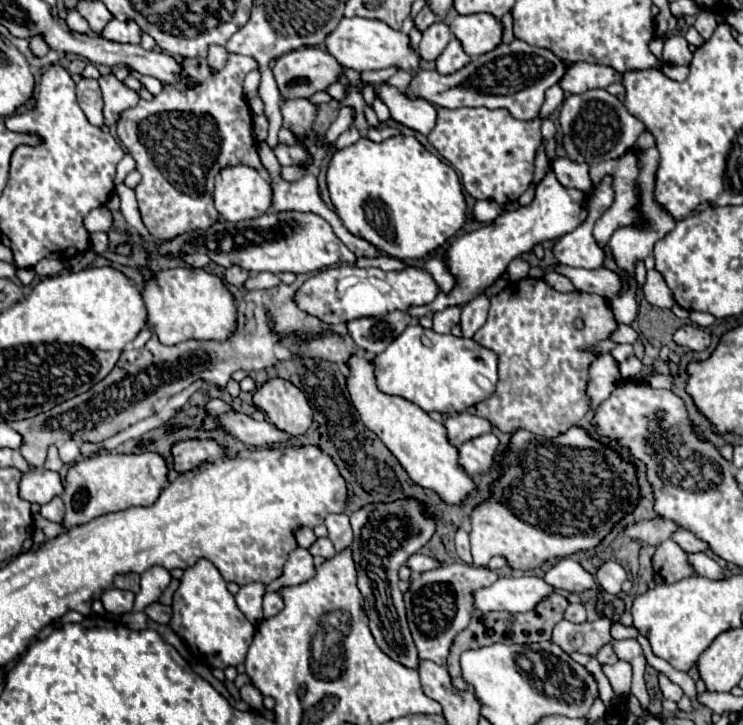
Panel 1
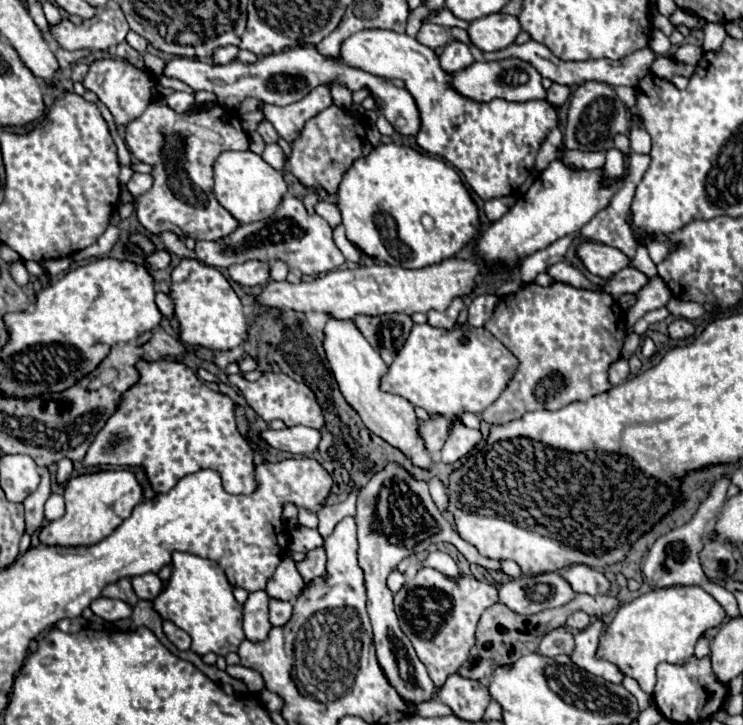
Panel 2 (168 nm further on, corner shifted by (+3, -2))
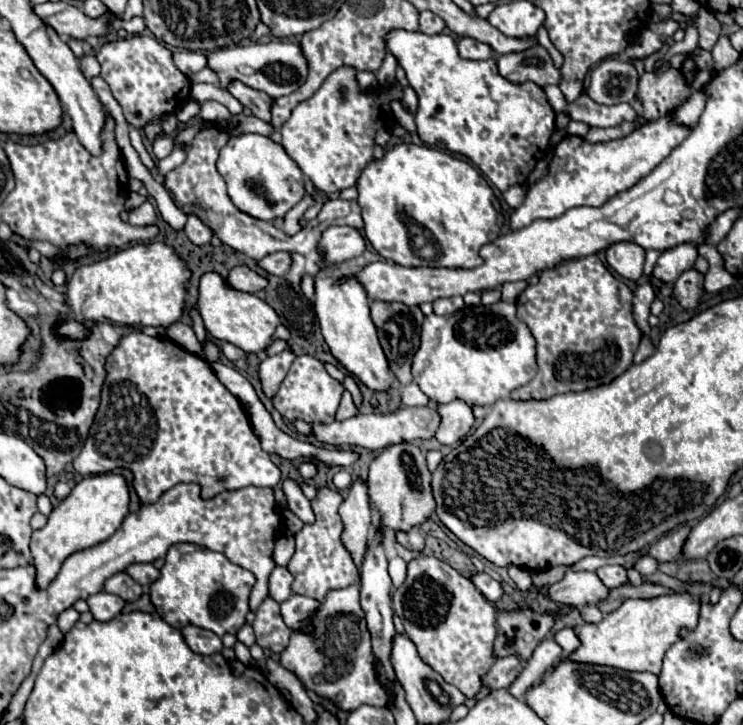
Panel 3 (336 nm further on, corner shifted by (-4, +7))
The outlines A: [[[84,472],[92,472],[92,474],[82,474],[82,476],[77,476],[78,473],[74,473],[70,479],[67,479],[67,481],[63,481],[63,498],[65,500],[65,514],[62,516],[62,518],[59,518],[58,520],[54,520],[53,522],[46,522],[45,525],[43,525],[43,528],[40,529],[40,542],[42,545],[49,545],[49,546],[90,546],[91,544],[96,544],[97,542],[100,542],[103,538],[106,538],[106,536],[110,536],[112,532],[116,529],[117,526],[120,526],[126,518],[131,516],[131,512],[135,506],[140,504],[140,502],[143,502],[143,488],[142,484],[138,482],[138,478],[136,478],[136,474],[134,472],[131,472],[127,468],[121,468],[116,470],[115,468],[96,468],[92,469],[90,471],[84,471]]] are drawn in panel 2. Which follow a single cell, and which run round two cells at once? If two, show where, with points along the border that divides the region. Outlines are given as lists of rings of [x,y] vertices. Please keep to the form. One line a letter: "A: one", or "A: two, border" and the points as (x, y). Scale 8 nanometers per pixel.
A: one

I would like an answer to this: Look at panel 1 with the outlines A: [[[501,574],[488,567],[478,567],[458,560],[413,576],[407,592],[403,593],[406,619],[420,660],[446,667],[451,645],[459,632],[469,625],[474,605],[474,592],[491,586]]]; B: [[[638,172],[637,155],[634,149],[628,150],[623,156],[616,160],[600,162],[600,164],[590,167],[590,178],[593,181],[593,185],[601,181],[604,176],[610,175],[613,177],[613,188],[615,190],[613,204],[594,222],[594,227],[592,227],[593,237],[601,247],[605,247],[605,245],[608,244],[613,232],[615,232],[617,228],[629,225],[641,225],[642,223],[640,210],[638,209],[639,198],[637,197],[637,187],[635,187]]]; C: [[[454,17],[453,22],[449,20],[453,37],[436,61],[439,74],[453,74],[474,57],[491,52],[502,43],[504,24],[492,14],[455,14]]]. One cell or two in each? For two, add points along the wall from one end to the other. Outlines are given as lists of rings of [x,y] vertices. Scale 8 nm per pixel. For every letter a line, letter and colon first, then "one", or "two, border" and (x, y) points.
A: one
B: one
C: two, border (453, 37), (460, 42), (462, 48), (472, 58)

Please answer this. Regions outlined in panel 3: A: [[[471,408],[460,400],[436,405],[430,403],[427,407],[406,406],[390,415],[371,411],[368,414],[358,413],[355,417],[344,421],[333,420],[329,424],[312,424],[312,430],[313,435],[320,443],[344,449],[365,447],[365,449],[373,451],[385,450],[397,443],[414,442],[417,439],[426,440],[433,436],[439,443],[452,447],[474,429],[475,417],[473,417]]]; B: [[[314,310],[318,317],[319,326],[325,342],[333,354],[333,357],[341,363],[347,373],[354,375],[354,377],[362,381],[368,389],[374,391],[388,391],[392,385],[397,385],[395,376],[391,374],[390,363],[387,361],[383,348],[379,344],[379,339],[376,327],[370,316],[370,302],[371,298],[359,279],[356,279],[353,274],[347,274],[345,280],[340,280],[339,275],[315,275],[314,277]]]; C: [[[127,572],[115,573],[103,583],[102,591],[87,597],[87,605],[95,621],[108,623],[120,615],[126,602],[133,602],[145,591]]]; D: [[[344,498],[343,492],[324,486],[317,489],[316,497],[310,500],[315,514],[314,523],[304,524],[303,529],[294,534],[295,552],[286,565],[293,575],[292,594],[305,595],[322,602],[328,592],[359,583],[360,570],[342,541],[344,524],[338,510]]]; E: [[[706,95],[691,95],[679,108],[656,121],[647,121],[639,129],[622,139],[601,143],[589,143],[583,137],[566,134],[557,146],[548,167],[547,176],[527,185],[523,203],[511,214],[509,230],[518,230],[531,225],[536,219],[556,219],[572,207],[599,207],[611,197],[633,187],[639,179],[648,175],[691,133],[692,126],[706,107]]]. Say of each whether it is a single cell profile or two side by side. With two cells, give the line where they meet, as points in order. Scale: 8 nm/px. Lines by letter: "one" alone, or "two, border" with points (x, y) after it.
A: two, border (435, 405), (439, 415), (439, 422), (434, 431), (434, 436)
B: one
C: two, border (102, 590), (118, 594), (126, 601)
D: one
E: two, border (673, 111), (673, 117), (677, 122), (691, 126)

